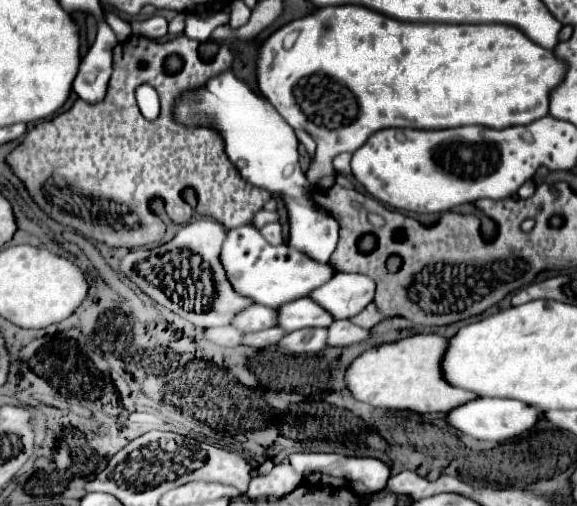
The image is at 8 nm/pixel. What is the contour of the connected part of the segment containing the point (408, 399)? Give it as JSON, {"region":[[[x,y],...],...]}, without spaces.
{"region":[[[415,334],[393,344],[371,348],[349,366],[345,382],[357,400],[371,406],[447,414],[449,410],[477,398],[477,394],[445,382],[441,358],[447,350],[447,344],[449,340],[437,334]]]}

